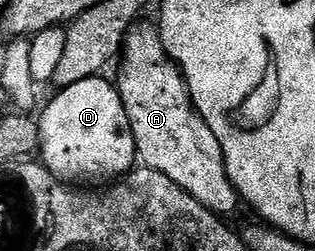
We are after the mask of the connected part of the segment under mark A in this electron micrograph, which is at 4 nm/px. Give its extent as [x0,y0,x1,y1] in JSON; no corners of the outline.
[118,21,238,213]

